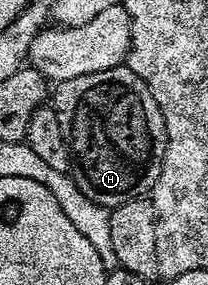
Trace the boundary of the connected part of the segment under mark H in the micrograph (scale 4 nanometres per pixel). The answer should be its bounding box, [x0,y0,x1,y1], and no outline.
[50,64,166,211]

